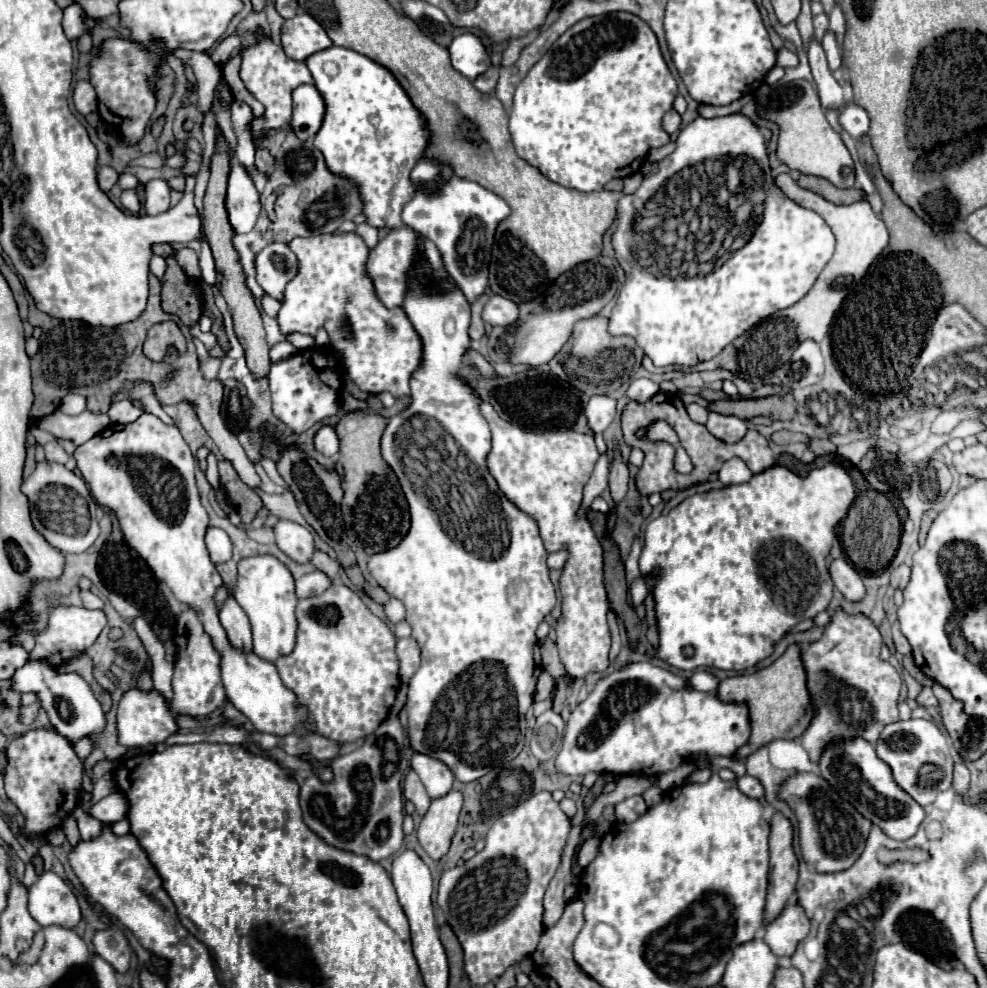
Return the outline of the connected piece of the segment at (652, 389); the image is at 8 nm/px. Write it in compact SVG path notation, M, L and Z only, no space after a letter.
M638 378L632 382L632 400L634 402L646 402L658 392L658 386L648 378Z

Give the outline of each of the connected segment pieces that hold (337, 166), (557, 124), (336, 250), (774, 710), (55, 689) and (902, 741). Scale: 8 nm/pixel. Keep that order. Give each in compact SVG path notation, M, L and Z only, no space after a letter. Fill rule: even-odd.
M330 46L326 50L312 54L306 60L306 66L312 72L316 88L322 92L322 96L326 100L326 116L324 116L320 132L314 138L314 146L324 154L326 168L334 176L352 180L356 184L360 200L364 204L362 214L366 216L366 222L370 226L390 228L390 230L402 228L404 222L400 218L400 212L402 212L404 204L412 200L416 190L420 190L424 186L436 186L436 182L414 184L410 178L410 172L418 164L418 160L426 158L424 152L430 144L432 134L428 130L426 118L412 104L410 96L406 94L402 84L394 78L394 74L364 54L358 54L350 48Z
M614 12L614 14L604 14L604 16L592 16L592 18L584 18L580 22L576 22L574 26L570 26L554 44L552 48L542 56L540 62L536 62L530 72L526 74L526 78L518 84L516 94L514 94L514 106L510 112L510 134L516 146L516 152L520 158L524 158L528 164L536 166L546 178L550 178L552 182L564 186L564 188L574 188L580 192L594 192L594 190L602 190L606 182L610 182L612 178L626 178L636 174L650 148L658 148L670 142L670 134L664 132L662 128L662 116L664 112L668 112L668 108L672 108L672 102L676 98L676 80L670 74L656 34L652 32L652 28L638 16L630 14L630 12Z
M348 232L296 238L288 246L300 260L300 272L286 286L286 298L278 314L282 334L302 332L314 336L318 328L326 328L332 346L344 356L344 372L362 392L390 392L394 398L408 396L410 376L422 360L422 342L406 312L402 308L388 310L372 292L364 268L370 250L364 240L356 232ZM346 322L352 328L350 340L344 334L348 332Z
M794 644L788 646L788 650L768 668L756 670L754 674L724 678L718 684L716 696L722 702L746 704L750 712L752 734L750 734L750 740L742 748L738 748L736 758L746 758L758 748L778 738L794 740L804 734L804 730L808 728L812 720L812 710L810 710L810 700L808 700L808 690L806 690L806 680L804 680L804 668L800 664L800 648Z
M32 660L26 662L26 666L22 666L14 674L12 688L16 692L36 692L42 702L42 708L50 718L50 724L56 728L58 734L62 734L72 744L84 736L100 734L100 726L106 726L106 716L102 712L100 702L94 698L84 678L80 678L78 674L60 674L48 662Z
M906 720L888 724L876 744L876 754L882 758L894 774L894 780L904 788L920 806L932 804L936 794L948 784L952 786L952 754L946 736L930 720Z

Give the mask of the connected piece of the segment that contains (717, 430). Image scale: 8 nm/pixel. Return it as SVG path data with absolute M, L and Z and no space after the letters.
M712 412L708 416L708 422L706 422L706 428L712 436L720 438L722 442L726 444L734 444L734 442L740 442L744 438L744 434L748 432L746 428L746 422L736 418L736 416L720 416L716 412Z

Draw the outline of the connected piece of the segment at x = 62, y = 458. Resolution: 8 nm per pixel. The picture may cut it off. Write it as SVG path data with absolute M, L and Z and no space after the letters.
M52 440L44 446L44 452L46 452L46 460L48 462L60 462L64 464L68 460L68 454L64 452L64 448L58 444L58 440Z

